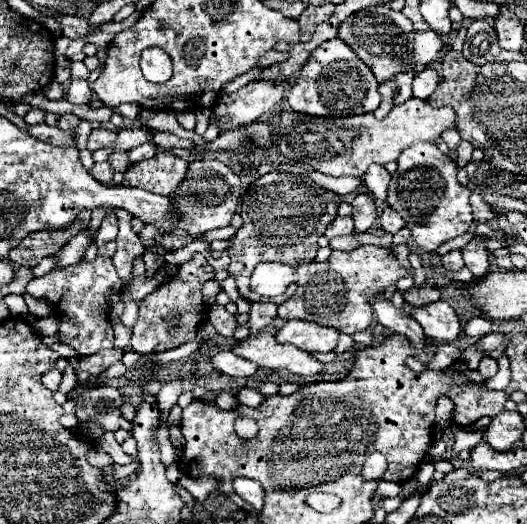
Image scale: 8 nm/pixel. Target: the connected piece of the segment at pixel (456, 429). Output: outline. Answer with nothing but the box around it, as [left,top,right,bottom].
[451,425,482,458]

